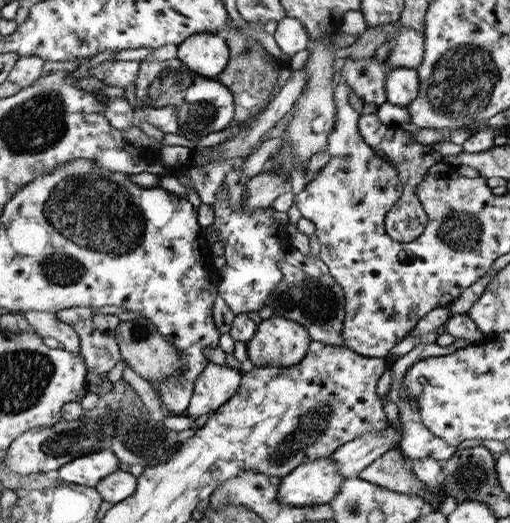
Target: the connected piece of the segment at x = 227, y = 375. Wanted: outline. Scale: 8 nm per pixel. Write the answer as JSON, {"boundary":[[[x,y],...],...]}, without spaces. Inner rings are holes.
{"boundary":[[[208,363],[194,385],[193,398],[185,414],[197,419],[220,409],[240,388],[242,373],[230,366]]]}

